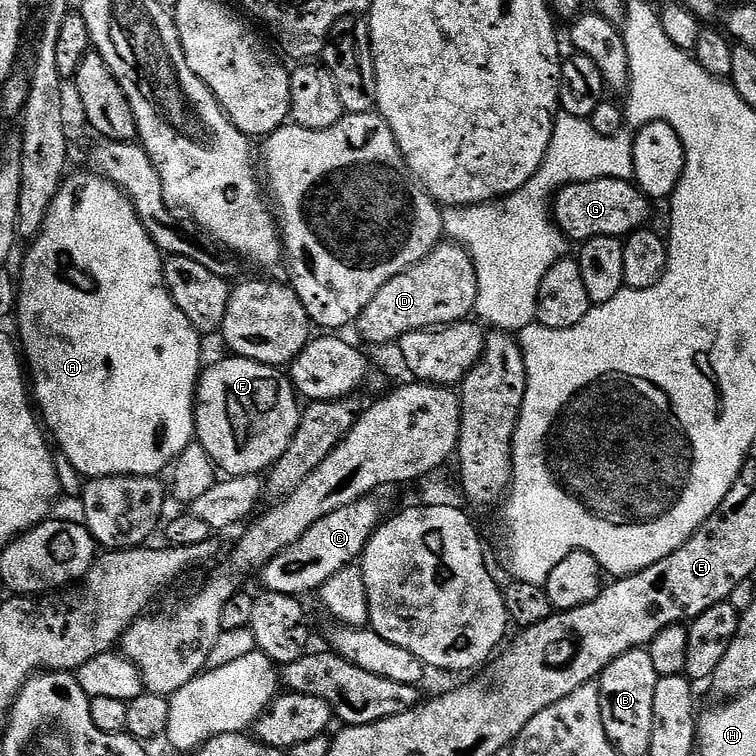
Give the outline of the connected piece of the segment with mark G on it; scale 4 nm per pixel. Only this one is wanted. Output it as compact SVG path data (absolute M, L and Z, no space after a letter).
M598 178L581 184L567 184L554 197L550 212L554 223L569 241L593 240L599 236L626 238L649 223L650 201L632 180Z

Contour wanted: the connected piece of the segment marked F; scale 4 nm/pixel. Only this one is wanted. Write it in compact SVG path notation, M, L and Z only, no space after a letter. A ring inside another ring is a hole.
M237 355L228 359L232 360L220 360L203 369L196 385L194 436L206 450L206 454L210 454L212 463L221 473L228 476L256 476L271 468L278 458L282 458L286 446L290 446L300 425L302 404L291 379L285 373L283 376L279 367L244 360Z

